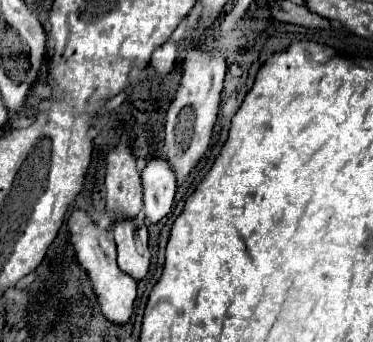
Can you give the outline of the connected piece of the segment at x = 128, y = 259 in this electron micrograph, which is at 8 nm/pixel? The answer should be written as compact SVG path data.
M143 214L137 220L121 220L113 226L113 236L117 244L117 262L125 274L133 276L137 282L143 280L151 266L151 252L147 244L147 224Z

